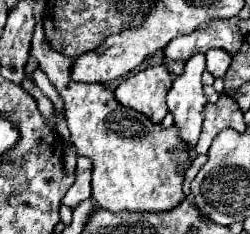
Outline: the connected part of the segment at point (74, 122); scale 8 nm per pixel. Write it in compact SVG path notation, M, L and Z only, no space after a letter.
M39 23L35 27L31 55L39 61L39 67L63 99L65 119L77 151L93 161L93 199L99 207L109 211L169 211L185 199L181 191L183 173L177 173L177 165L189 167L189 153L175 127L163 129L143 113L123 107L117 103L113 91L101 83L71 81L69 75L75 59L59 55L45 45Z

